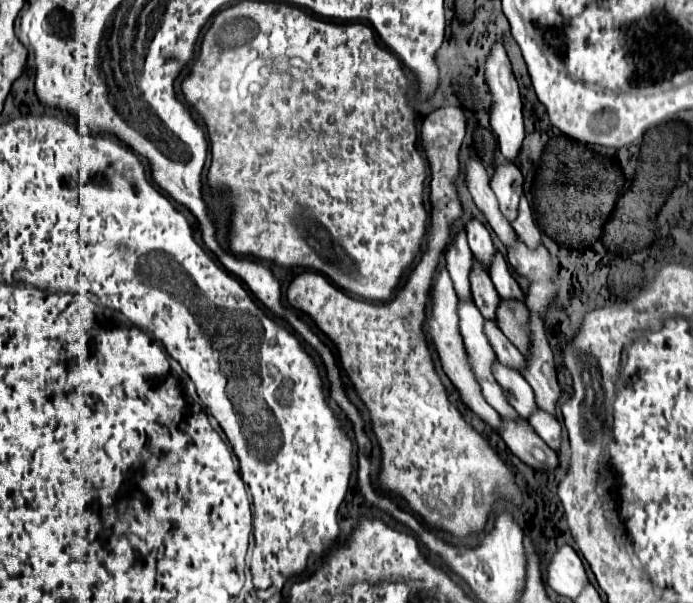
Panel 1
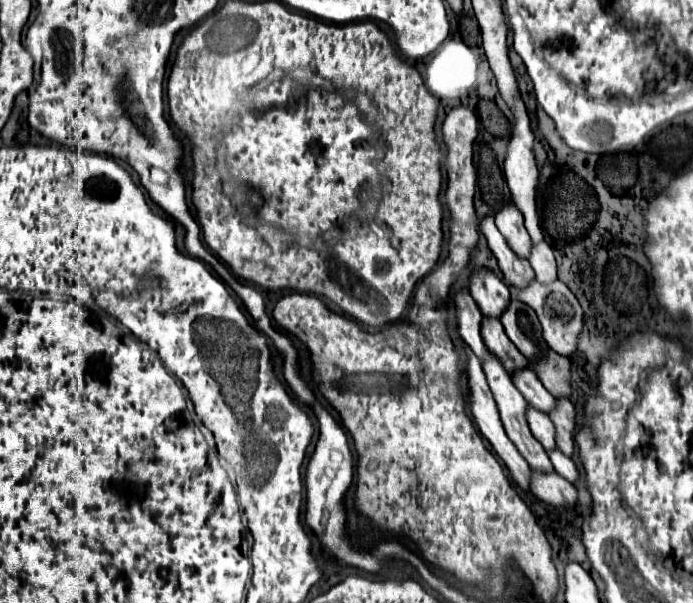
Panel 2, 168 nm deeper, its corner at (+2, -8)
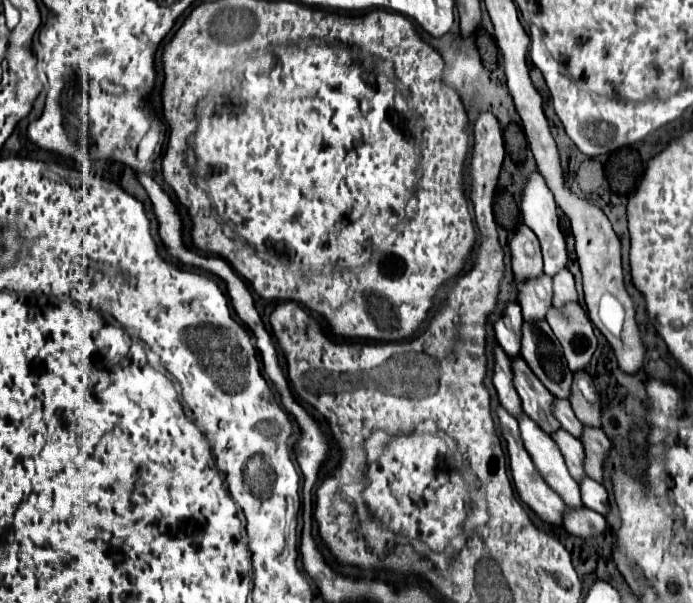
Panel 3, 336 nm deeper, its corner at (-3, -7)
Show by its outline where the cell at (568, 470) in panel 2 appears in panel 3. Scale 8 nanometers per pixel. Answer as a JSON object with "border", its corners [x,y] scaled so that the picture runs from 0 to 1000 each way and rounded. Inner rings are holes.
{"border":[[[843,789],[837,796],[837,816],[840,816],[840,833],[846,839],[851,839],[854,846],[863,846],[866,852],[877,849],[877,816],[866,799]]]}

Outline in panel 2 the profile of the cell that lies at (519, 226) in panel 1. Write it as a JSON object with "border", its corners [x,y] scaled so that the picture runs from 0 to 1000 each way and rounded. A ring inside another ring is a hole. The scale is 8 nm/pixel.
{"border":[[[781,400],[778,406],[769,406],[763,436],[769,449],[775,453],[778,469],[798,469],[798,463],[804,463],[801,423],[798,423],[798,413],[786,400]]]}

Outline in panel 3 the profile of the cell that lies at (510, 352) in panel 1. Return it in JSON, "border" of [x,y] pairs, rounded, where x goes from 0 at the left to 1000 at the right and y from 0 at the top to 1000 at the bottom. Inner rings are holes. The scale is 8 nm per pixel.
{"border":[[[802,660],[797,663],[797,687],[802,690],[802,697],[808,700],[808,706],[814,713],[820,713],[823,720],[828,720],[834,726],[834,720],[840,720],[840,700],[828,690],[825,677],[823,677],[823,667],[817,667],[814,660]]]}

